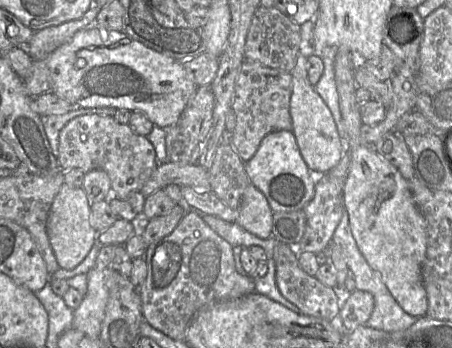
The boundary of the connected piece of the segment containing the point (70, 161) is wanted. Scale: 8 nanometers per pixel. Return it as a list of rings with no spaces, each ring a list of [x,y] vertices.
[[[88,114],[70,120],[59,134],[58,162],[62,170],[79,168],[83,173],[94,169],[104,170],[111,180],[111,196],[125,199],[132,191],[142,189],[145,182],[150,178],[157,167],[158,160],[154,146],[147,136],[135,133],[129,124],[121,124],[112,116]]]

